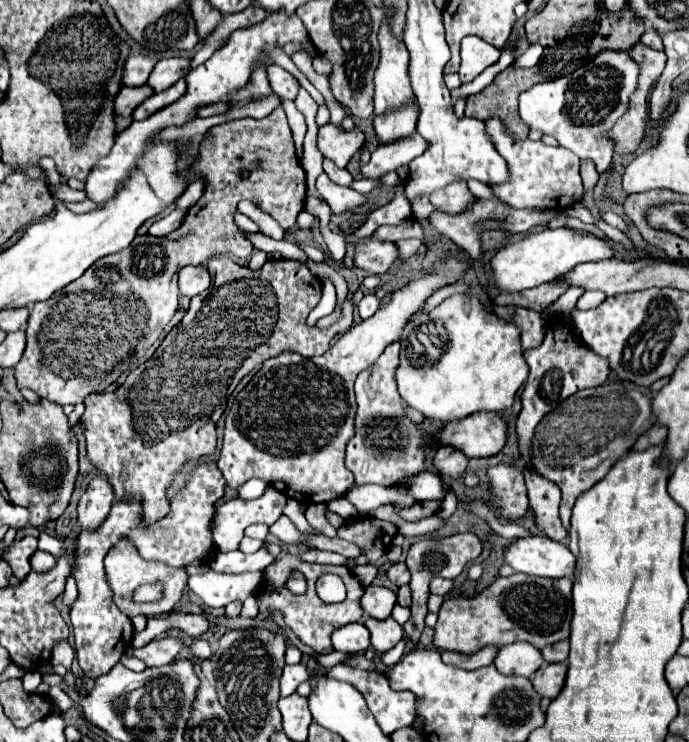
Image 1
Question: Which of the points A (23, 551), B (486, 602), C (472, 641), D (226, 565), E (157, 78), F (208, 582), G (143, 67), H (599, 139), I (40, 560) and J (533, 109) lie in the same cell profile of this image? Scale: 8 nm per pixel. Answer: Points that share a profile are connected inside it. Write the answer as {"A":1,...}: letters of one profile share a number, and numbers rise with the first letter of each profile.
{"A":1,"B":2,"C":2,"D":3,"E":4,"F":5,"G":6,"H":7,"I":8,"J":7}

